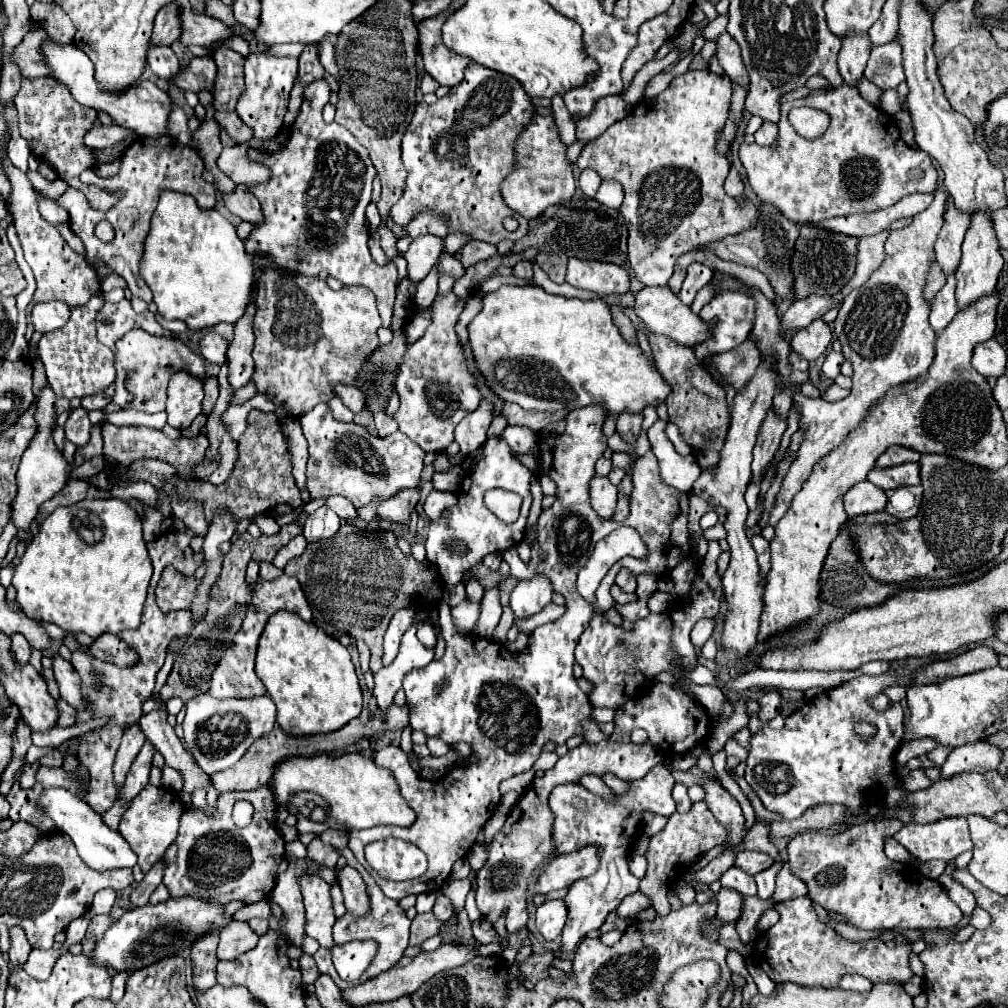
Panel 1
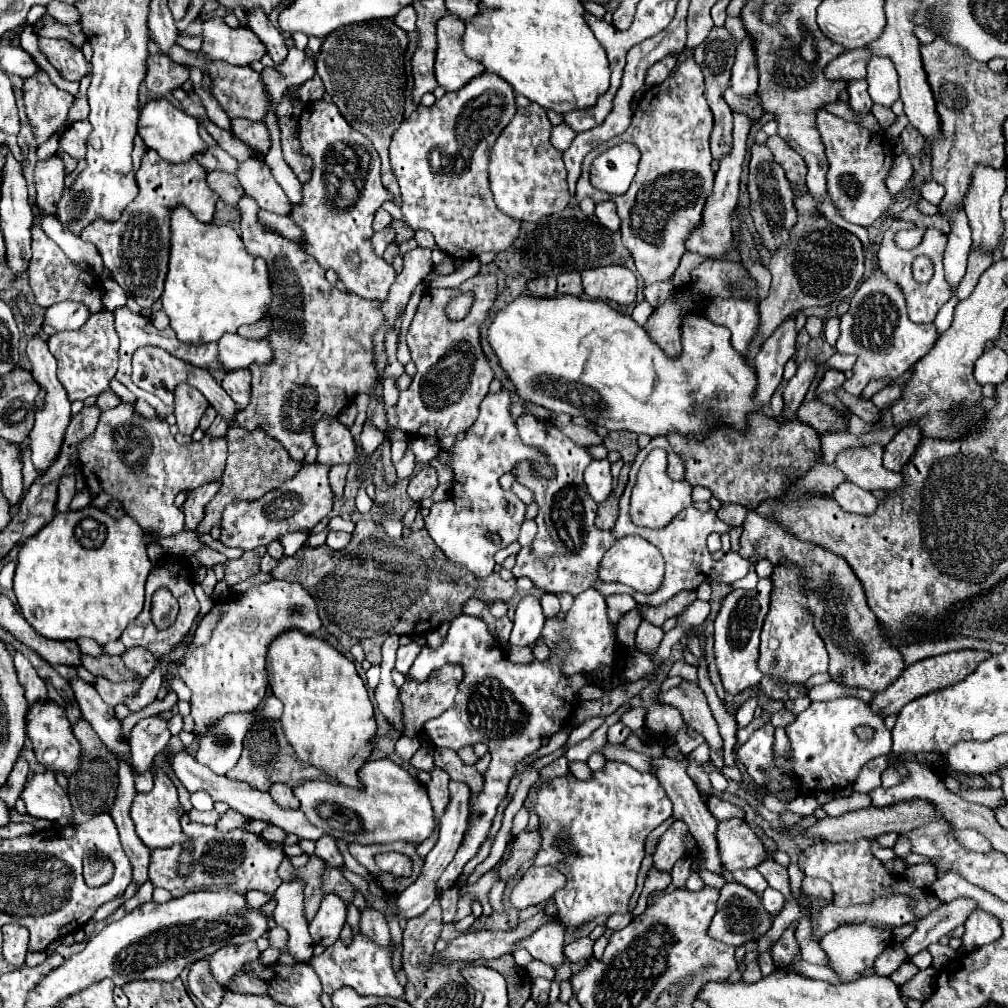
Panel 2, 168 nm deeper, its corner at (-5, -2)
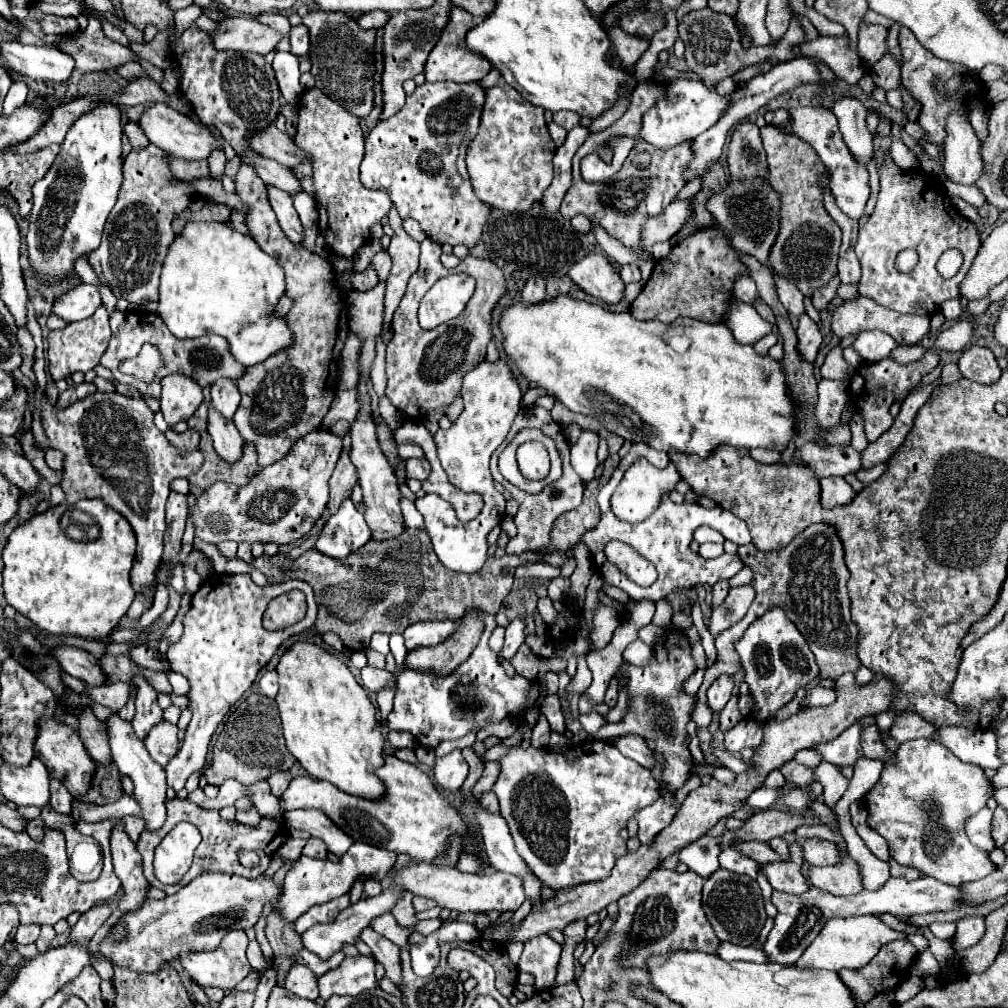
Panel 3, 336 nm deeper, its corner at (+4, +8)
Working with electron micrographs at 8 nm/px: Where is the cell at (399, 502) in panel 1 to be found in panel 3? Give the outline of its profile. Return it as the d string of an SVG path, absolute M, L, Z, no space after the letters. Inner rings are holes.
M410 458L406 460L406 476L414 478L414 480L426 480L430 474L430 464L428 460L418 460L418 458Z

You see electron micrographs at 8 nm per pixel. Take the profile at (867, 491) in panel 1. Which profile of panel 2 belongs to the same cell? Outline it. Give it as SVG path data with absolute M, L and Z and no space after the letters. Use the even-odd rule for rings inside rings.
M845 482L835 488L833 498L845 512L851 514L871 514L877 508L877 498L863 488L857 488L853 482Z

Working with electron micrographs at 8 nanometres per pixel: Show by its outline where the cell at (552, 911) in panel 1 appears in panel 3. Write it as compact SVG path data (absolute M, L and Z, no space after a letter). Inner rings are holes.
M540 934L524 942L524 952L518 962L518 968L522 972L532 972L536 976L536 990L550 990L556 980L560 952L562 946L558 942L554 942L548 934Z

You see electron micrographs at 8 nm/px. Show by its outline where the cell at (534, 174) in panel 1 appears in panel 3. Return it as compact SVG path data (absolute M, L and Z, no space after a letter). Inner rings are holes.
M504 80L486 90L480 128L466 154L468 174L474 192L482 202L506 212L530 210L540 202L544 190L552 182L554 150L556 144L548 134L544 110L524 102L524 98L520 98L520 94L516 94Z

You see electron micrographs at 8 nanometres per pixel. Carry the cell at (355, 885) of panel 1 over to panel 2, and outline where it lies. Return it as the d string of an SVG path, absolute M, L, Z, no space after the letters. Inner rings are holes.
M377 910L361 912L361 932L365 932L365 936L369 940L373 940L375 944L379 944L379 946L389 946L391 944L387 920Z

